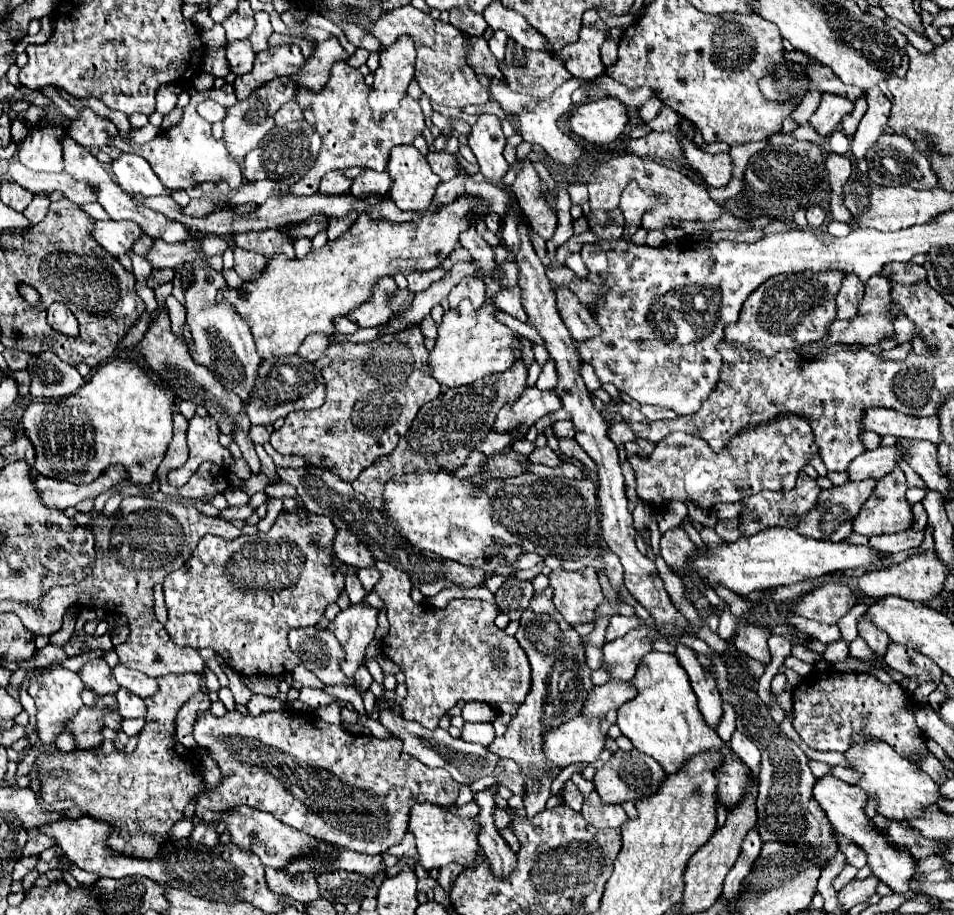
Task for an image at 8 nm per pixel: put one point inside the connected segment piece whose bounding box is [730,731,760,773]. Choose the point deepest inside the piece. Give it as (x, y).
(744, 749)

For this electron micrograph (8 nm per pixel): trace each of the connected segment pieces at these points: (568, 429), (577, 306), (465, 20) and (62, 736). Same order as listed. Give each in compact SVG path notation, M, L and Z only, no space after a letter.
M556 421L552 425L552 433L558 439L572 439L574 437L574 425L570 421Z
M554 285L554 295L556 295L558 313L576 341L600 333L590 311L582 305L582 301L578 301L578 297L574 297L574 293L570 293L570 289L566 289L566 285Z
M458 7L450 11L450 23L456 29L462 29L466 35L482 35L486 31L486 21L482 17L482 13L474 13L474 9L466 9L466 7Z
M67 731L61 732L55 739L54 745L61 751L70 752L75 749L75 741Z

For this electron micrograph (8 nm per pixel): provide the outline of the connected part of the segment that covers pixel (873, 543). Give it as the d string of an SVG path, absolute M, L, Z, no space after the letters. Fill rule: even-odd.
M902 531L894 535L878 535L878 537L864 537L858 533L852 533L846 543L852 545L866 545L882 553L898 553L898 551L908 551L912 547L918 547L924 539L924 531Z

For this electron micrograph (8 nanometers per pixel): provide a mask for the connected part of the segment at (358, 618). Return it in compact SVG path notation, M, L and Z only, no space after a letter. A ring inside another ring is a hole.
M364 603L350 605L348 609L340 611L334 621L328 623L328 631L336 635L344 649L344 661L340 663L342 673L346 673L348 679L354 677L356 669L364 661L364 653L374 639L374 629L376 629L376 613L378 609L368 607Z

